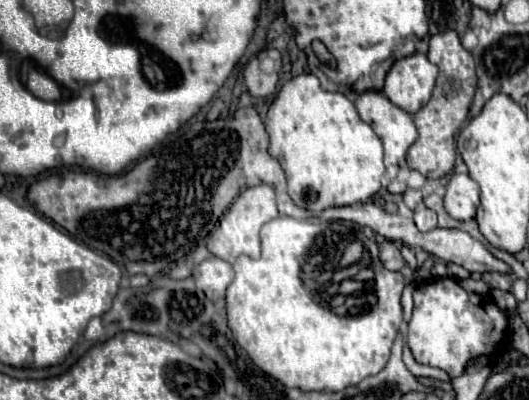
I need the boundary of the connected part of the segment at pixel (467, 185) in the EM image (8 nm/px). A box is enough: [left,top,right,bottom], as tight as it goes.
[445,175,479,221]

